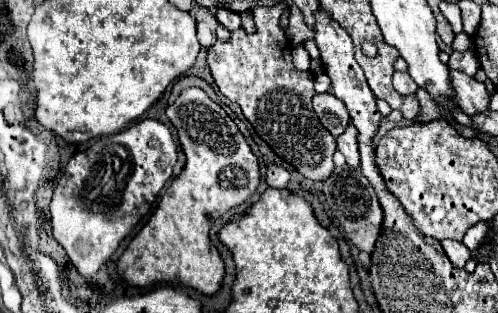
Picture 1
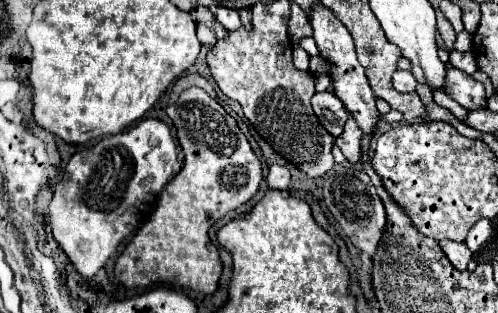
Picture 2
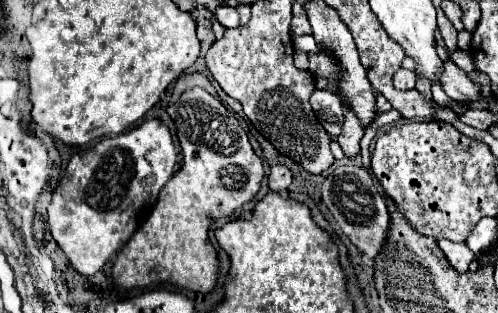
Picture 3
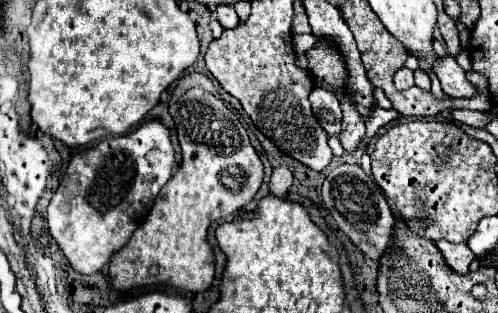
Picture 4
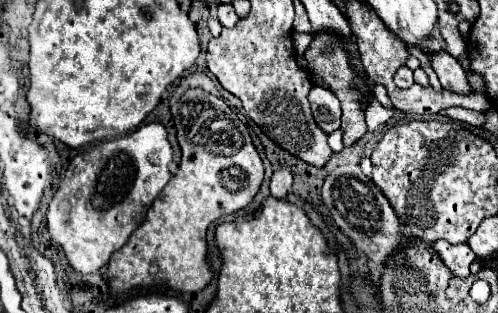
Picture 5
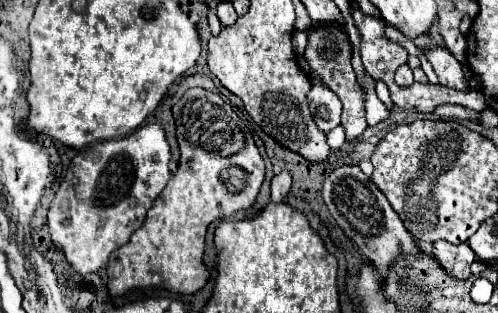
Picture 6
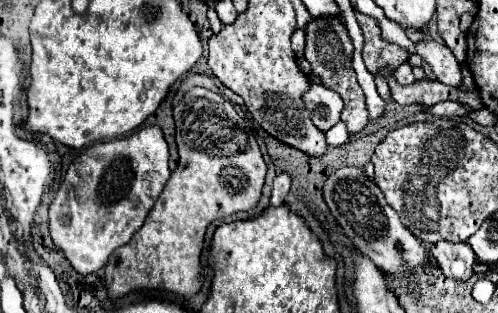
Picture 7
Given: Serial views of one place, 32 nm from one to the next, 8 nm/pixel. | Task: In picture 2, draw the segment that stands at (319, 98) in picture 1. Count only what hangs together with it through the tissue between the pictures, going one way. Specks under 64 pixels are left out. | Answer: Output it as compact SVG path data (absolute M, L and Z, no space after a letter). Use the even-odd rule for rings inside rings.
M318 92L312 96L312 108L320 120L320 124L336 138L342 134L344 124L348 120L348 110L332 92Z

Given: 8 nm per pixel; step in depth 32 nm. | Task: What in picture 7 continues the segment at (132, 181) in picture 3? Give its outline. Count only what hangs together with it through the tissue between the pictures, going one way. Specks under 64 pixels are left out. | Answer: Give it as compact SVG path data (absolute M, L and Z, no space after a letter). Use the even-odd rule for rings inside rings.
M144 126L130 136L96 142L74 158L50 204L48 224L54 244L78 274L104 268L108 256L144 224L170 178L168 158L168 144L160 126Z

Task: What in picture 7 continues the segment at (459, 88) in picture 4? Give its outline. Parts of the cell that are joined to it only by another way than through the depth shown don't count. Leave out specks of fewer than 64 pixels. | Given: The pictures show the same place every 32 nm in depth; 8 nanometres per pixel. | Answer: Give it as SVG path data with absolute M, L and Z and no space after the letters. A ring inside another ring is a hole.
M426 38L426 42L416 44L416 52L432 66L438 82L446 86L462 86L462 70L454 54L444 44L436 44L432 38Z

